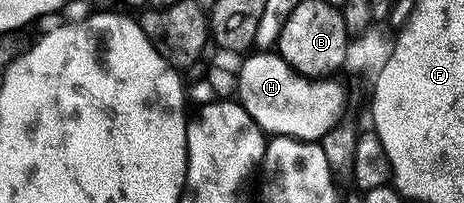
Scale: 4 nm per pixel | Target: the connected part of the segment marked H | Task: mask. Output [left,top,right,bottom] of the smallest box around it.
[236,51,347,142]

